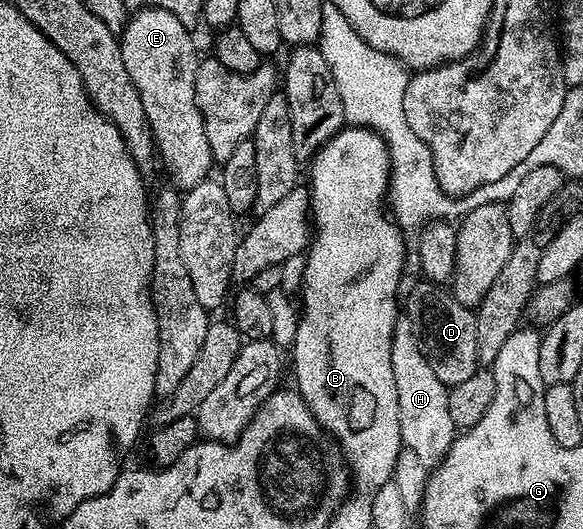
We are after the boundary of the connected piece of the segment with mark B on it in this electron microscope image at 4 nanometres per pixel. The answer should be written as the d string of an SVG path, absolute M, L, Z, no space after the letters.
M345 127L329 139L318 150L310 162L312 168L312 185L310 184L310 213L314 218L314 240L306 250L304 261L304 282L300 285L300 293L304 296L304 305L299 306L300 322L298 335L290 347L292 353L292 369L296 372L294 388L301 399L310 407L314 419L328 432L340 447L344 460L348 463L351 480L360 489L374 491L382 487L382 483L392 480L392 472L398 463L398 455L404 444L398 423L398 387L394 387L394 363L390 361L392 331L396 327L402 309L396 306L396 296L400 293L400 276L404 273L404 237L400 225L386 212L386 198L389 188L389 160L387 144L374 129L367 127Z

